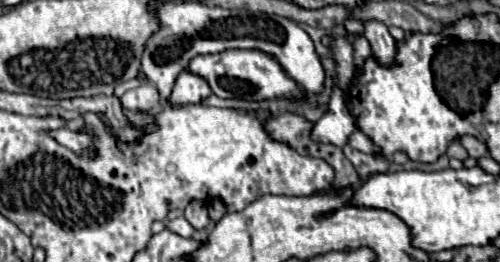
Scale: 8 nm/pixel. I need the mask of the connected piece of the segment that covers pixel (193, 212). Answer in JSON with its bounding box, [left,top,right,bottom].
[184,200,210,230]

